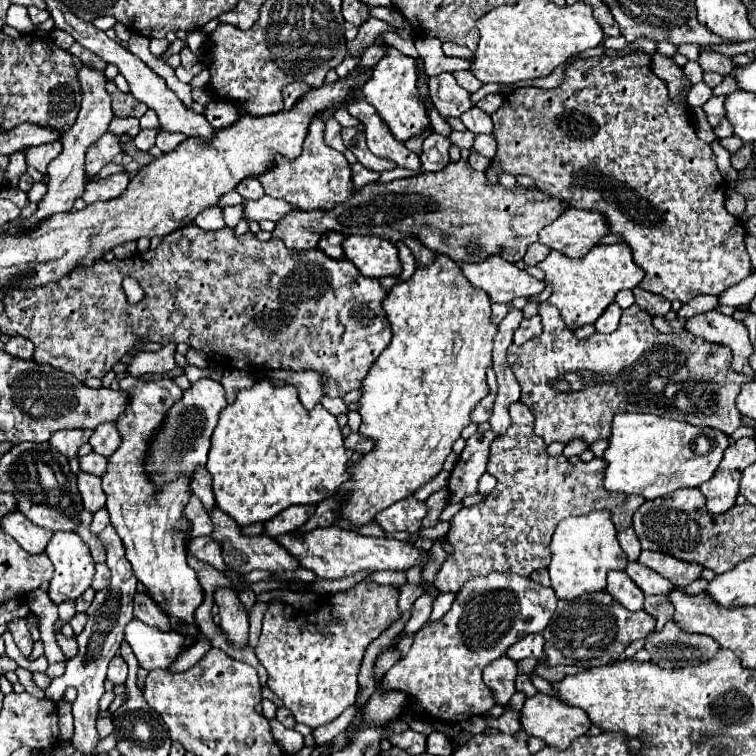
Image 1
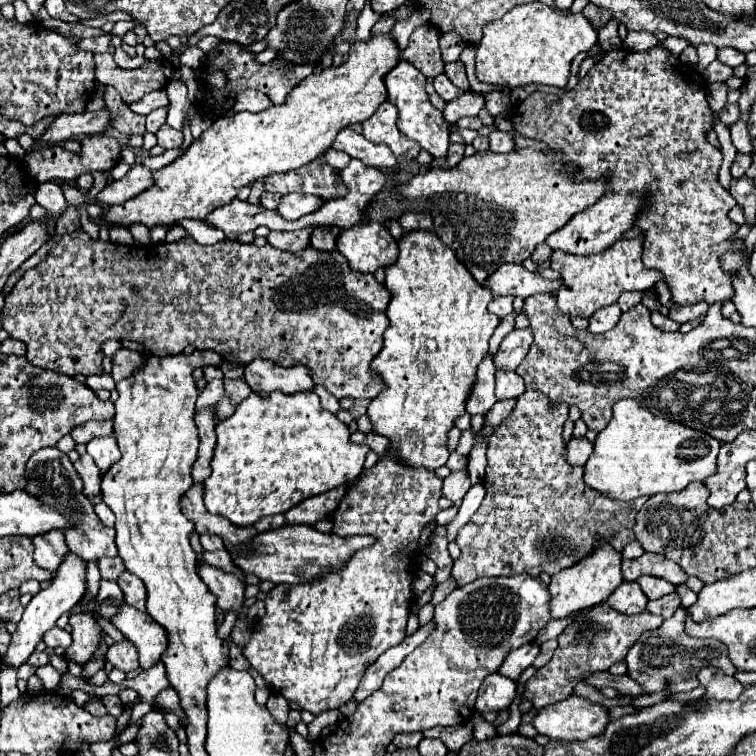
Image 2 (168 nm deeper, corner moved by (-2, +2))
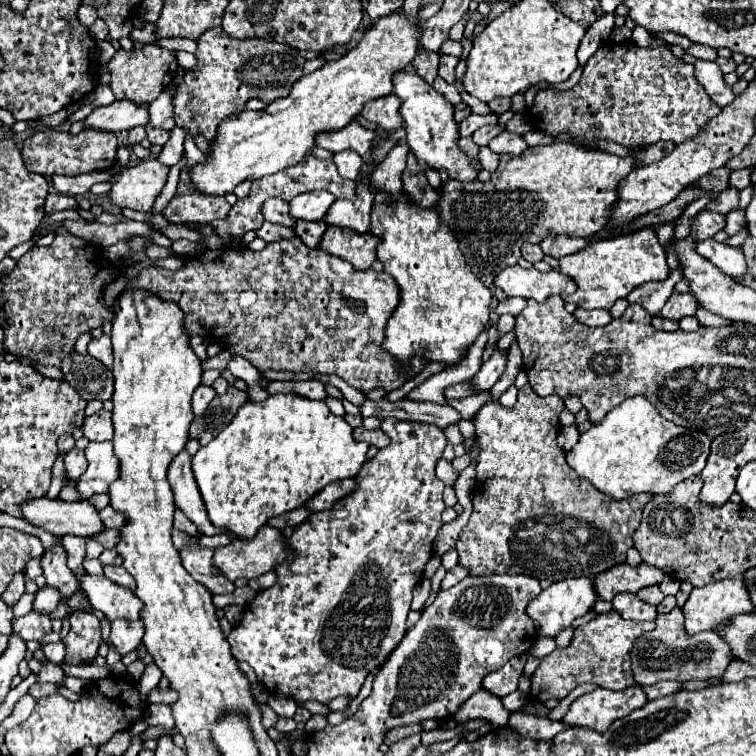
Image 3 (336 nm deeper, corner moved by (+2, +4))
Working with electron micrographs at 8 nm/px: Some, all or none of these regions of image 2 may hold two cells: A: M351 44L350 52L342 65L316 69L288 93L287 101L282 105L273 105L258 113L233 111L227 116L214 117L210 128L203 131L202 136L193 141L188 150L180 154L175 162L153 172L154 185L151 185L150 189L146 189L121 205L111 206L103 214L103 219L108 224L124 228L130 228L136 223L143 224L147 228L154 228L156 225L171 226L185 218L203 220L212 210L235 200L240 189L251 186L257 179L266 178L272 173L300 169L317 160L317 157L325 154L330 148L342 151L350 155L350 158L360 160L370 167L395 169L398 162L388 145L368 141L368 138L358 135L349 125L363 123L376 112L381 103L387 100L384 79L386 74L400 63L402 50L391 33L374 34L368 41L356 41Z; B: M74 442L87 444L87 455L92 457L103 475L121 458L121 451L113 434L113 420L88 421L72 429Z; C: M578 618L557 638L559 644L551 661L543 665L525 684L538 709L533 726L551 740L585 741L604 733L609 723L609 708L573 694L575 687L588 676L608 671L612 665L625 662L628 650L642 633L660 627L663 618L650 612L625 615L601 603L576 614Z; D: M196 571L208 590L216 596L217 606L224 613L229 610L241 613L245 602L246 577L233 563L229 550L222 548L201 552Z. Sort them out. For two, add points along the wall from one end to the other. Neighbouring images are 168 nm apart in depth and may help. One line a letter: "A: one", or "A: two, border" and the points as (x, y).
A: two, border (348, 127), (346, 126), (335, 137), (331, 144), (332, 147)
B: two, border (113, 434), (94, 437), (87, 444)
C: two, border (572, 695), (554, 704), (547, 704), (538, 710)
D: two, border (198, 561), (207, 562), (224, 571), (234, 572), (244, 581)

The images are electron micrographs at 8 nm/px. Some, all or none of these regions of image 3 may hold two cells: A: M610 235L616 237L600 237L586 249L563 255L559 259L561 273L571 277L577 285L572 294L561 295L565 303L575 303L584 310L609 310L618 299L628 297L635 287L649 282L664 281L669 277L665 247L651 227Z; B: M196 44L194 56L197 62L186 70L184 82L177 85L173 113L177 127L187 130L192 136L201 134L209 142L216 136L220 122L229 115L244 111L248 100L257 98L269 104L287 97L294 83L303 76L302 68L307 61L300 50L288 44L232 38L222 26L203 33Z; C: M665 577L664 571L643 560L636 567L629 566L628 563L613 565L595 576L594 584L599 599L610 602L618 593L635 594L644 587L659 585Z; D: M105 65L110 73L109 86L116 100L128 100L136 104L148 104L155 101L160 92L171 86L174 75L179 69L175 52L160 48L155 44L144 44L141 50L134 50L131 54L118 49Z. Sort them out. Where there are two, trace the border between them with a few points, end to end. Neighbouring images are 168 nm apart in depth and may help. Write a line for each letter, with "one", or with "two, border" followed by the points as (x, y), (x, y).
A: one
B: one
C: one
D: one

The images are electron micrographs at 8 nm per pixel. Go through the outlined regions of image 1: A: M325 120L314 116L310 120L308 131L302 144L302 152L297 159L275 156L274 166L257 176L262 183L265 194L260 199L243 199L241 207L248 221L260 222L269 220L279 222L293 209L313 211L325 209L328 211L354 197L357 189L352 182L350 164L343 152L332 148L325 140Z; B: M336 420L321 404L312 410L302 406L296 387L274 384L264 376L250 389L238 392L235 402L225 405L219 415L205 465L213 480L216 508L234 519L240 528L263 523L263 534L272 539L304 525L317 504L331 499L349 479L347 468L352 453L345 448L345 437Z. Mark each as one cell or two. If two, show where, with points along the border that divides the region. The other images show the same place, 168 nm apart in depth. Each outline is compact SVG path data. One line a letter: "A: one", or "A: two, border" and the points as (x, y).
A: two, border (265, 194), (283, 198), (296, 207)
B: two, border (316, 505), (290, 505), (263, 523)

